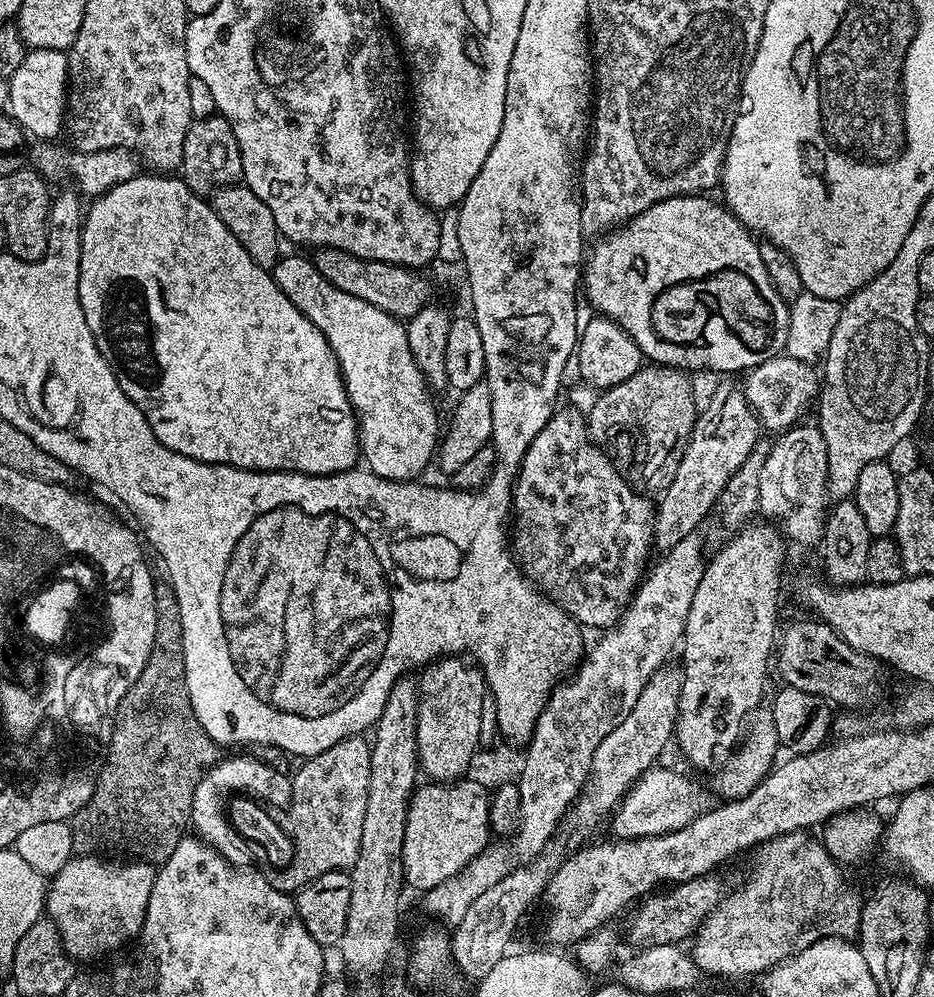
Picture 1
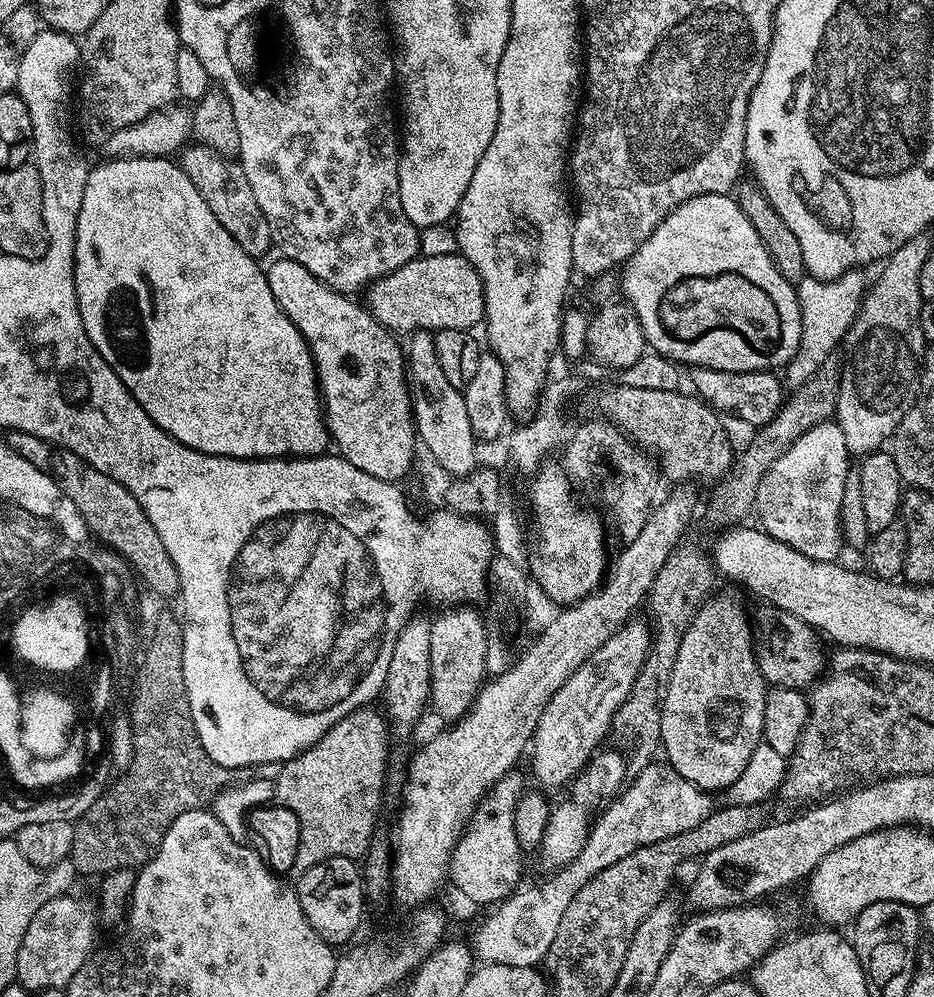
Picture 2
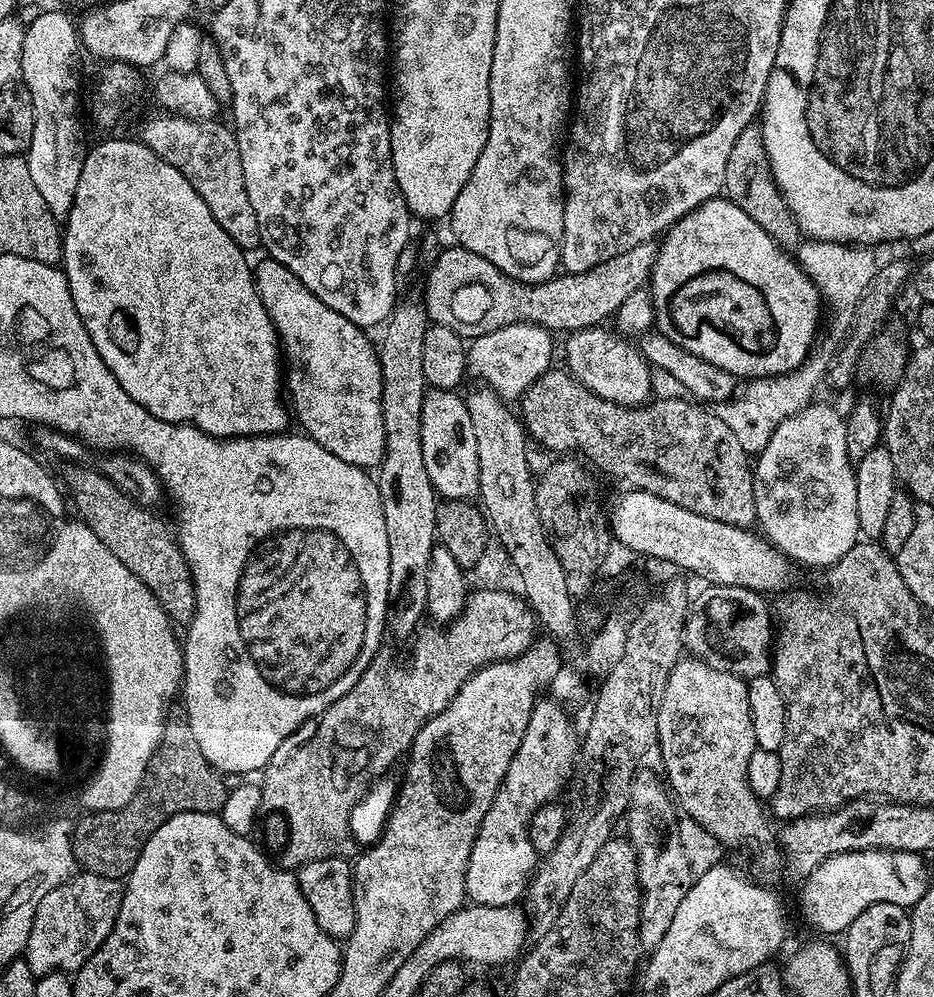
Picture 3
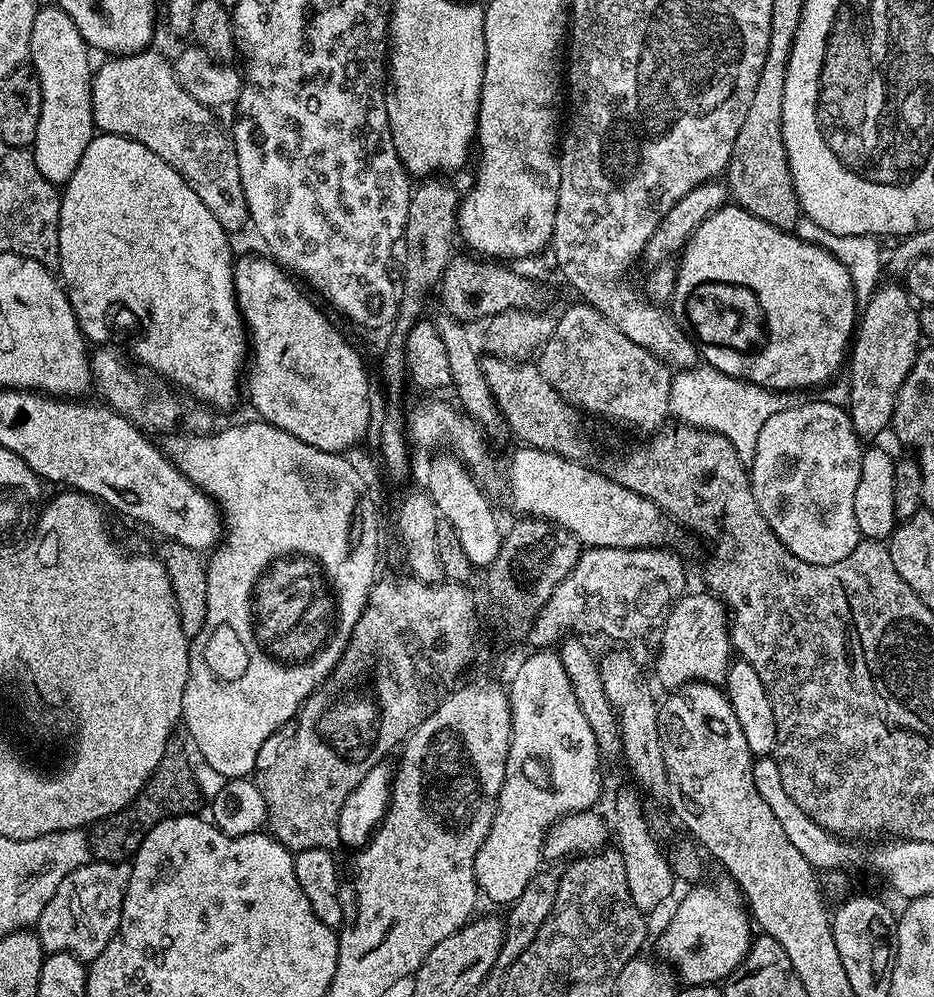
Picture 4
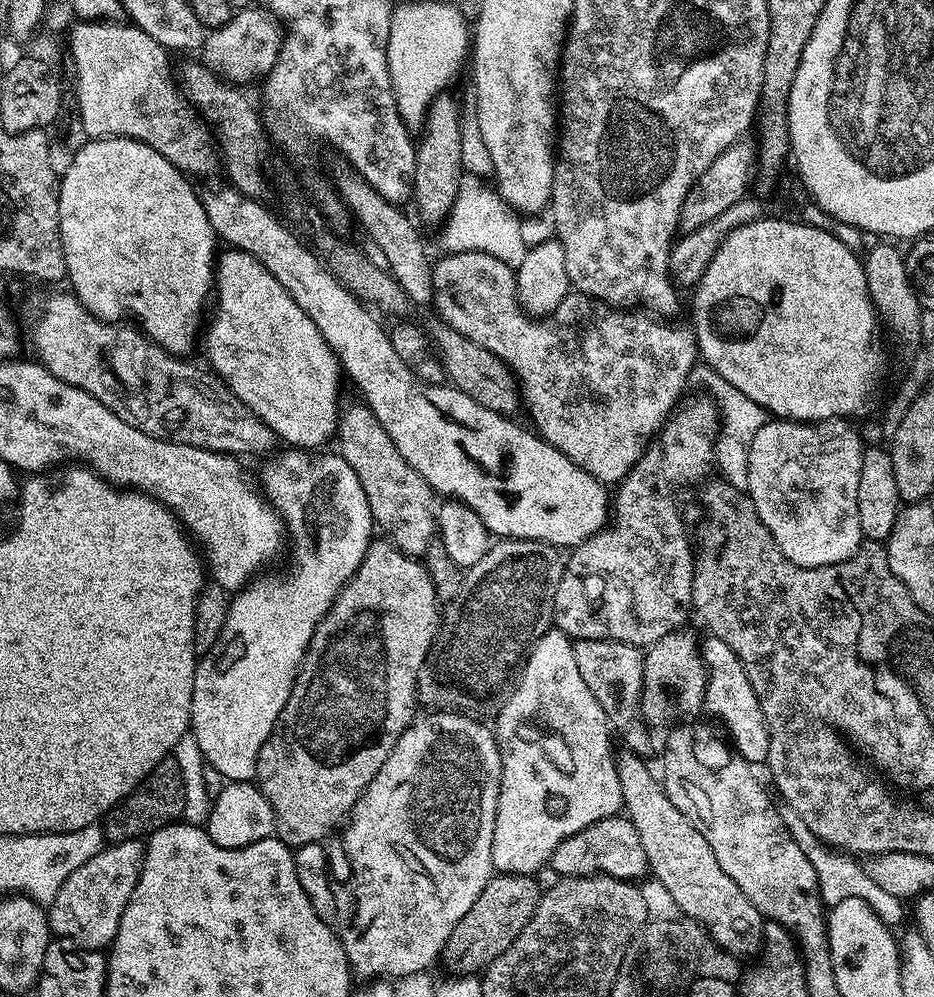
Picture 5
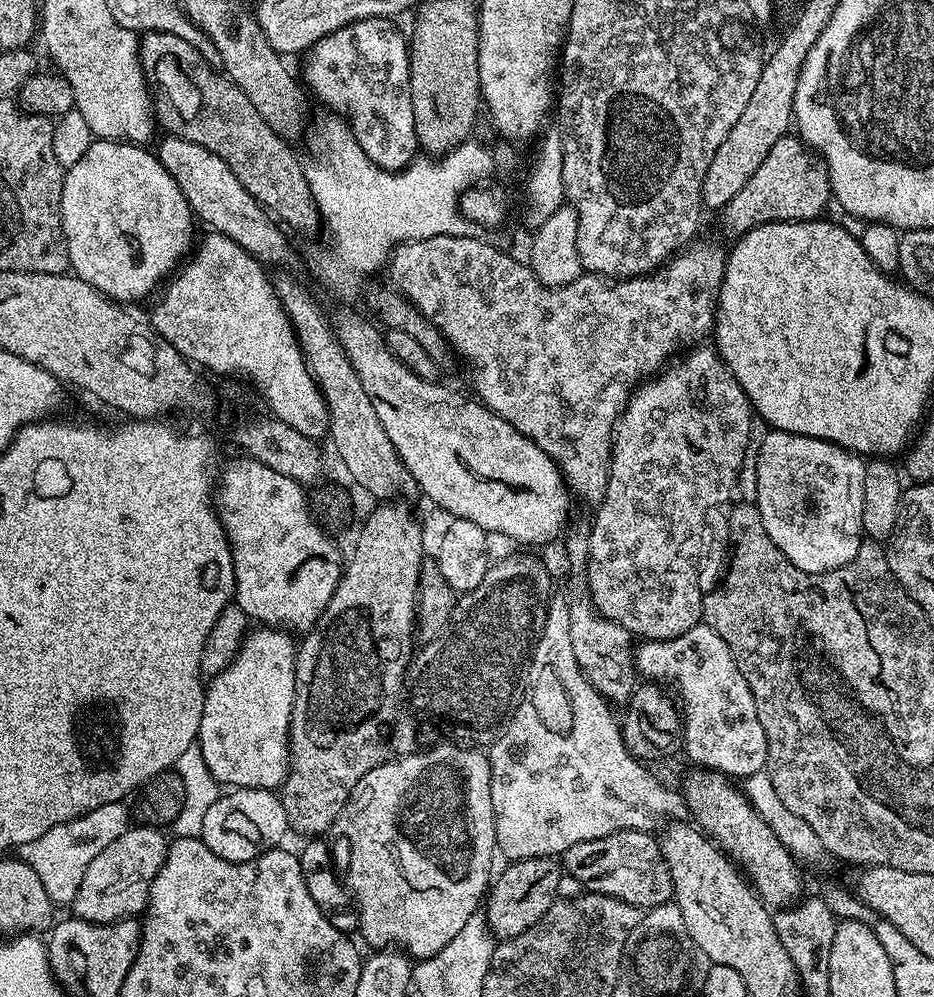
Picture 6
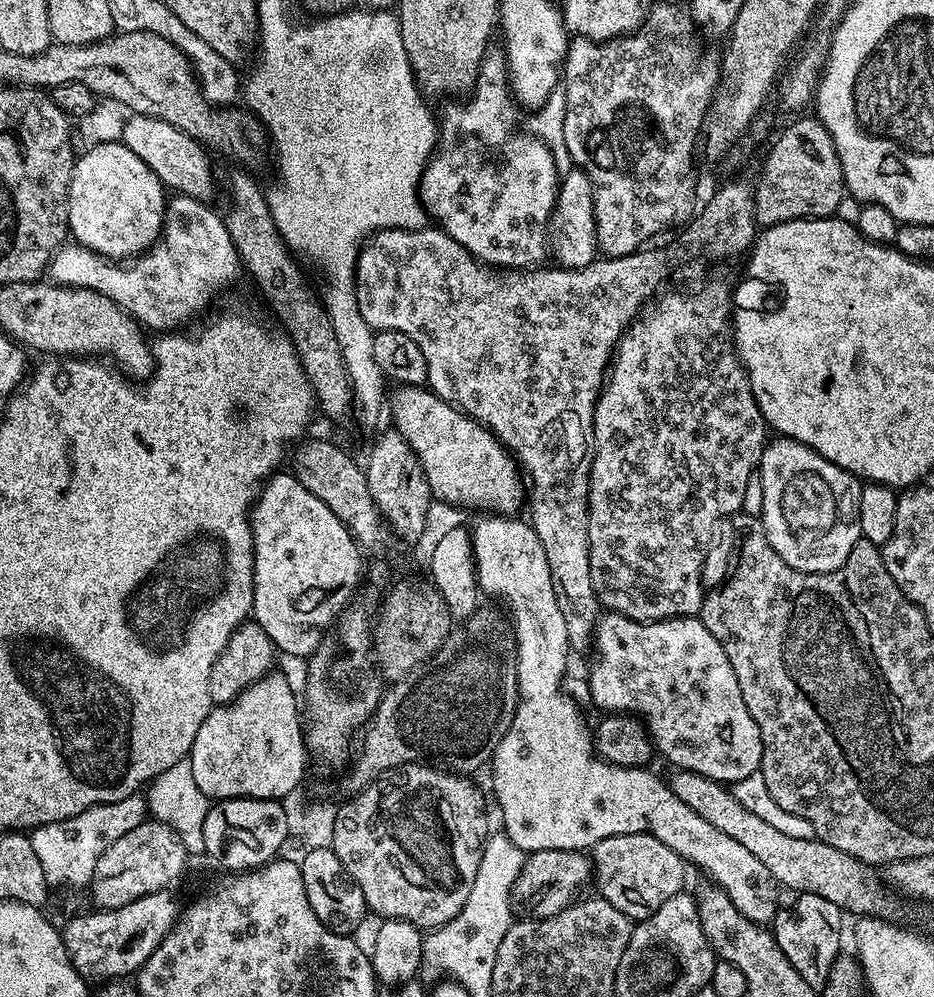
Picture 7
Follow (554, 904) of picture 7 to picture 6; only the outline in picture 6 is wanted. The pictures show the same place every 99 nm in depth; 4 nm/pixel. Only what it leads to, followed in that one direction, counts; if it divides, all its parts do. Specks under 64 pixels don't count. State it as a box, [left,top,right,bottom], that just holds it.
[482,856,562,940]

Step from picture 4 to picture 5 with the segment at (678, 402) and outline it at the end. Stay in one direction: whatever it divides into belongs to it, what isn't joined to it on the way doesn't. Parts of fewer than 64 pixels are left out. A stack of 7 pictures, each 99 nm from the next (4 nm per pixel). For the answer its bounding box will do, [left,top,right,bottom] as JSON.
[691,366,766,489]

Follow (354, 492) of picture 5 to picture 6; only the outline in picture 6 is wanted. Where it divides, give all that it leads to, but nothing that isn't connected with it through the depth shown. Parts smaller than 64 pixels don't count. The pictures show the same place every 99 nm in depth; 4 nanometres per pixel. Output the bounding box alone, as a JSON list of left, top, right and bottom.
[198,626,296,789]

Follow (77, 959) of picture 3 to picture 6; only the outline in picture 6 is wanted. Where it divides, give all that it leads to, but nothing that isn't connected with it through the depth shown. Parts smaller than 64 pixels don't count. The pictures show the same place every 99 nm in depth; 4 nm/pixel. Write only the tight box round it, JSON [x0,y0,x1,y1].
[70,826,169,924]

